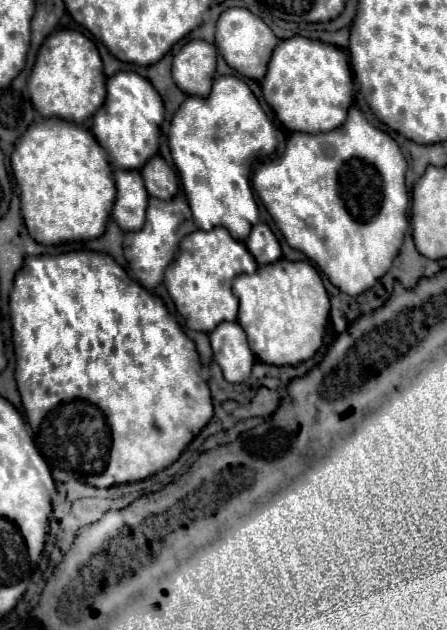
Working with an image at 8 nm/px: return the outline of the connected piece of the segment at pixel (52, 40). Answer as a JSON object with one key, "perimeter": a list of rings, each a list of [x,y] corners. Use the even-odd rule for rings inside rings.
{"perimeter":[[[77,30],[49,34],[37,52],[27,90],[41,116],[57,116],[75,124],[85,122],[105,100],[105,74],[97,46]]]}

